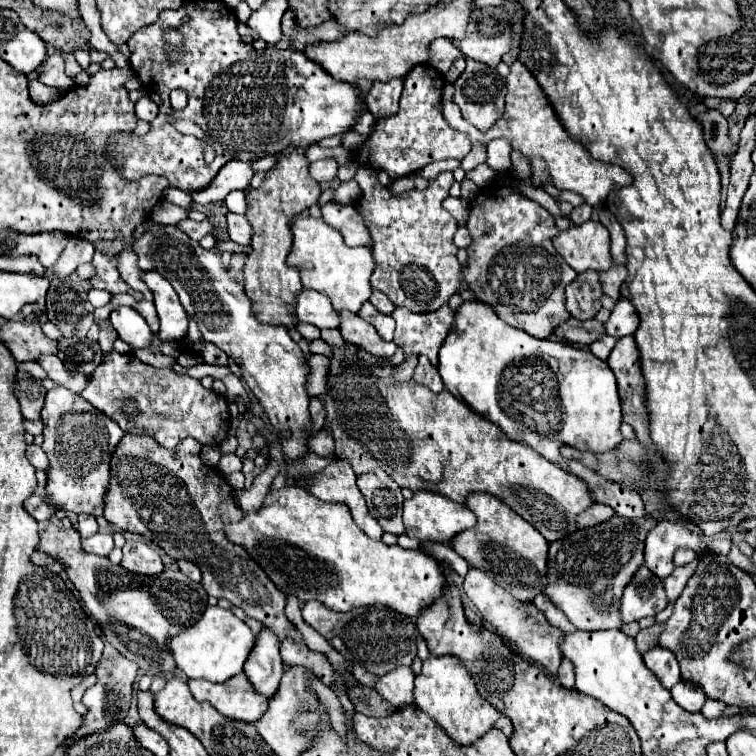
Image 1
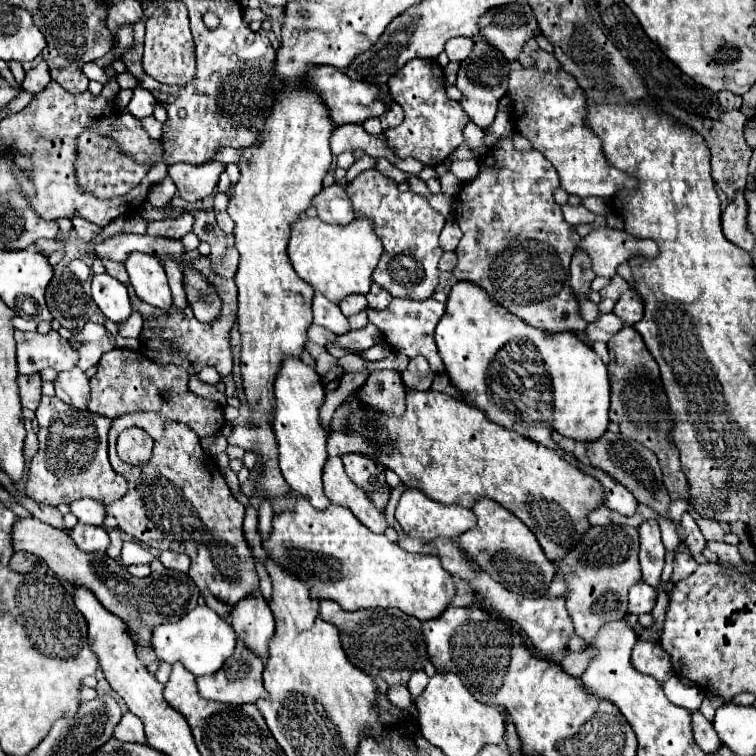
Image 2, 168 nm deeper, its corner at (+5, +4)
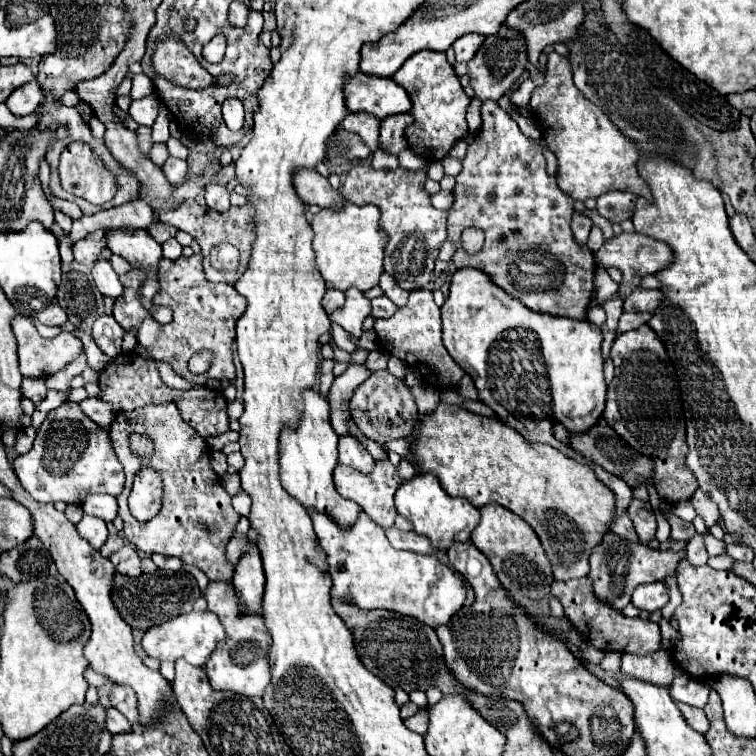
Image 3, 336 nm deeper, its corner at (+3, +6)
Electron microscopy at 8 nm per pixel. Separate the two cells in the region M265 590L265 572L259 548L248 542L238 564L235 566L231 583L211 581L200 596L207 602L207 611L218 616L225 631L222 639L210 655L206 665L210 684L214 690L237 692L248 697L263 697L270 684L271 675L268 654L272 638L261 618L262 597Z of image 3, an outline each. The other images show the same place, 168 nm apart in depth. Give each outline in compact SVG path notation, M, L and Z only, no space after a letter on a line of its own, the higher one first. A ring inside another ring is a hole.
M248 542L247 549L243 551L240 560L238 560L231 583L234 585L236 595L238 595L243 606L247 607L249 611L261 611L262 597L265 590L265 572L259 548L253 542Z
M211 581L204 591L200 592L200 596L207 602L207 611L218 616L225 631L225 639L218 643L203 666L210 684L214 690L237 692L248 697L263 697L271 681L268 654L272 638L264 627L260 612L249 611L242 605L232 583Z

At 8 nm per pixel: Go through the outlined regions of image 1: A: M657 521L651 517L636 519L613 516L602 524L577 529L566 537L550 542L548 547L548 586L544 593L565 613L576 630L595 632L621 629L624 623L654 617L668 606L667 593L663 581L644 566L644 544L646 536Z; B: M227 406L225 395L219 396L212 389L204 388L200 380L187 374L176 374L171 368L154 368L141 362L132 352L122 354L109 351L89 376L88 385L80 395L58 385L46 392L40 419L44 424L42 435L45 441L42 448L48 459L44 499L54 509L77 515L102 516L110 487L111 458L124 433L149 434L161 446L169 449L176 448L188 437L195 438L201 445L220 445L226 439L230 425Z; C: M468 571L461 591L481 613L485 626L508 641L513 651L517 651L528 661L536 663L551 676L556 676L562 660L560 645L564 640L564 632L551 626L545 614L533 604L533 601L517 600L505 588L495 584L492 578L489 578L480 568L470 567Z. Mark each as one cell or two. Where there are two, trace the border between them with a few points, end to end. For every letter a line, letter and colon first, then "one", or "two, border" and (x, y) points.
A: two, border (643, 565), (633, 574), (624, 588), (619, 606), (619, 614), (624, 622)
B: two, border (79, 395), (110, 417), (124, 432)
C: one

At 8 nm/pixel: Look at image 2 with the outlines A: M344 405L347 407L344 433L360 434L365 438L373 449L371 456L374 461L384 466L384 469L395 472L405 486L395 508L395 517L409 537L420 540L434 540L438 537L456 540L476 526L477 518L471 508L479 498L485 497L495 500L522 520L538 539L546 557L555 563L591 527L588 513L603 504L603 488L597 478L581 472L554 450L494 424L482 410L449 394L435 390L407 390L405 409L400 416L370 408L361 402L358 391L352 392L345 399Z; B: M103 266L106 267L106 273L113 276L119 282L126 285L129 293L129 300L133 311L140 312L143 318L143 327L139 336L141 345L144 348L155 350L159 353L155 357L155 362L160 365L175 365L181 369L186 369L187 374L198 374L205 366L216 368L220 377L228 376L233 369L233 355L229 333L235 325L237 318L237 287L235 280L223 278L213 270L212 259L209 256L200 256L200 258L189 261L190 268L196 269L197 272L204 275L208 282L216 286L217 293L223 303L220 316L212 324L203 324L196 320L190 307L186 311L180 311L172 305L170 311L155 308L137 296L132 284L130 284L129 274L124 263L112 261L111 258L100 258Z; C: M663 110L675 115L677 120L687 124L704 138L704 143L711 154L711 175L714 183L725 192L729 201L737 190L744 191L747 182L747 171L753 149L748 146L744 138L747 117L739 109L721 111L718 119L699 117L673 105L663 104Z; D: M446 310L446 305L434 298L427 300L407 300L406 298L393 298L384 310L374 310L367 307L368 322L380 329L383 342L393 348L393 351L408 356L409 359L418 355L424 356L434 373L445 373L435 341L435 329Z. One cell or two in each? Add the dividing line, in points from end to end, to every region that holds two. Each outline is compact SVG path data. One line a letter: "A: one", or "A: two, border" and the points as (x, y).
A: two, border (405, 488), (414, 487), (436, 501), (447, 504), (459, 503), (470, 508)
B: one
C: one
D: one

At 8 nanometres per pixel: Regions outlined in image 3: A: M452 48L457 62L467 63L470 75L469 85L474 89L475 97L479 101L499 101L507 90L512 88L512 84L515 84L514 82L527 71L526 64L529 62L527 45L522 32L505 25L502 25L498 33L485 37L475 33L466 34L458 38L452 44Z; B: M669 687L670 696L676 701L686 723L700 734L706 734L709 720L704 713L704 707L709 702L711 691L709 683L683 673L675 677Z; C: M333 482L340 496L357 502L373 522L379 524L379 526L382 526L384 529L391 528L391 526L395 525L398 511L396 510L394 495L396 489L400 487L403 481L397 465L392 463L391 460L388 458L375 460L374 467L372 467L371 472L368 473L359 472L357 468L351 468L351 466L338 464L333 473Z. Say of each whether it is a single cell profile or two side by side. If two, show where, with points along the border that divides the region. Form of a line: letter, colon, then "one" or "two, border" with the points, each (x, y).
A: two, border (485, 37), (477, 50), (467, 63)
B: two, border (676, 701), (690, 705), (703, 709)
C: one

